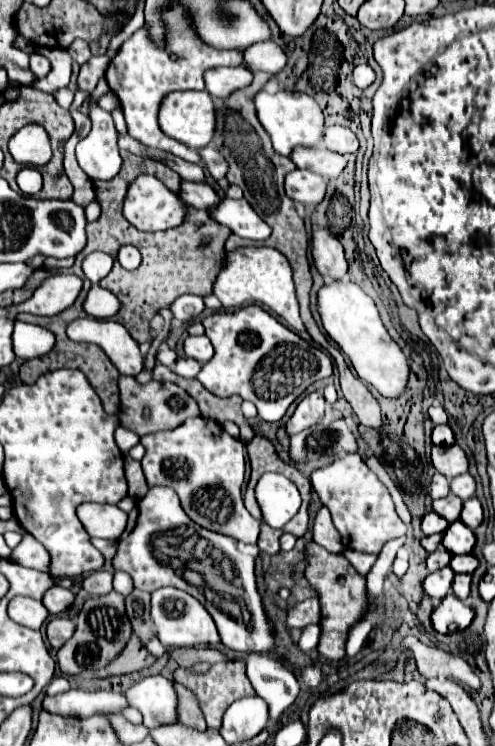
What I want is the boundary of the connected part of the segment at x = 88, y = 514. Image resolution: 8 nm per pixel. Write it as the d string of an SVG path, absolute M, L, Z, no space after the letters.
M84 502L82 506L76 508L76 514L90 536L106 540L120 538L128 518L126 512L122 512L118 506L94 504L94 502Z

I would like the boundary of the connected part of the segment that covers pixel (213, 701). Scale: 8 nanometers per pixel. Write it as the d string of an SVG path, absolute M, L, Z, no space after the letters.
M220 662L220 664L214 664L208 674L190 674L184 668L178 668L174 672L174 680L194 692L194 696L200 702L200 710L202 710L202 714L206 718L208 728L214 728L214 730L220 728L222 714L226 712L226 708L234 700L240 700L242 696L248 696L248 694L256 694L252 684L250 684L250 680L244 674L244 664L242 662Z

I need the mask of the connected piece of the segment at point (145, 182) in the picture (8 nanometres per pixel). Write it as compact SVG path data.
M150 174L136 176L128 186L128 192L124 198L124 218L142 232L160 232L160 230L180 226L188 216L188 208L190 204L180 200L170 188L166 188L156 176L150 176Z

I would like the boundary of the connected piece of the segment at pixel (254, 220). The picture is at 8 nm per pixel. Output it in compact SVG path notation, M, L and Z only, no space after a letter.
M222 198L218 204L208 208L212 220L228 226L240 238L266 240L270 236L270 226L252 210L252 206L242 200Z

